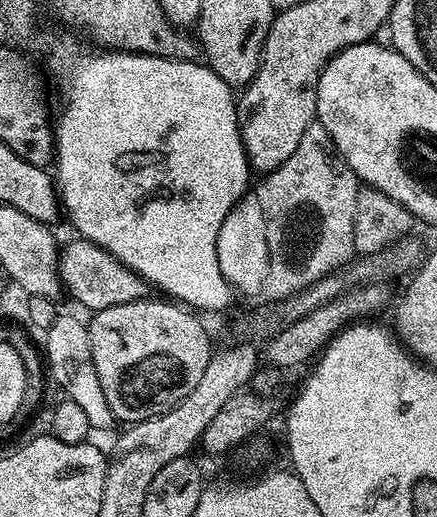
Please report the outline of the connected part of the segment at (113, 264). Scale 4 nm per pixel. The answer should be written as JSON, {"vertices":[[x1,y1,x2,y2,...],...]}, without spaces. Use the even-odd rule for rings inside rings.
{"vertices":[[72,237,68,244,58,251,58,268,63,290,72,294,76,303,81,303,88,313,110,309,114,305,126,305,138,301,149,294,149,284,135,275,129,267,124,267,107,249,94,245,89,239]]}

